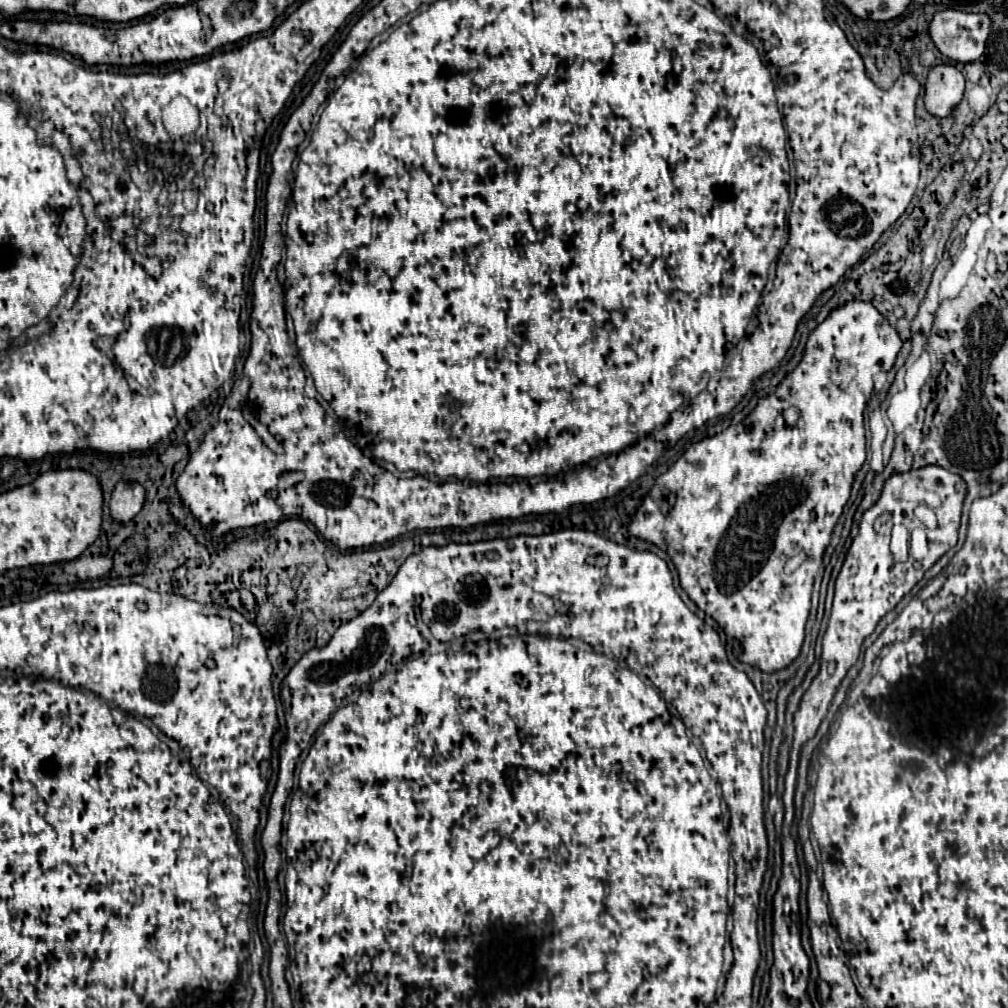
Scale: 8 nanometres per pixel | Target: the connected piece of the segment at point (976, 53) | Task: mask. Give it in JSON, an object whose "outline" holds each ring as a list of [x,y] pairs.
{"outline":[[[945,9],[935,13],[933,21],[929,23],[929,37],[940,47],[942,55],[959,63],[977,61],[985,51],[985,41],[991,33],[991,17],[985,13],[965,13],[957,9]]]}

